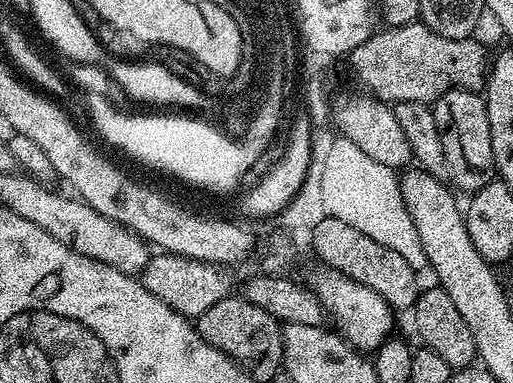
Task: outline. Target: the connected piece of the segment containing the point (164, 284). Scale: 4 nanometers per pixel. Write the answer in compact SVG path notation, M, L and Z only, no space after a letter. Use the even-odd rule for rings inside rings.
M158 252L148 260L140 275L140 281L145 290L152 292L152 296L156 296L156 300L162 300L177 314L196 320L201 314L208 312L212 304L232 294L230 274L226 270L229 269L225 265L216 262L201 262L179 254Z

